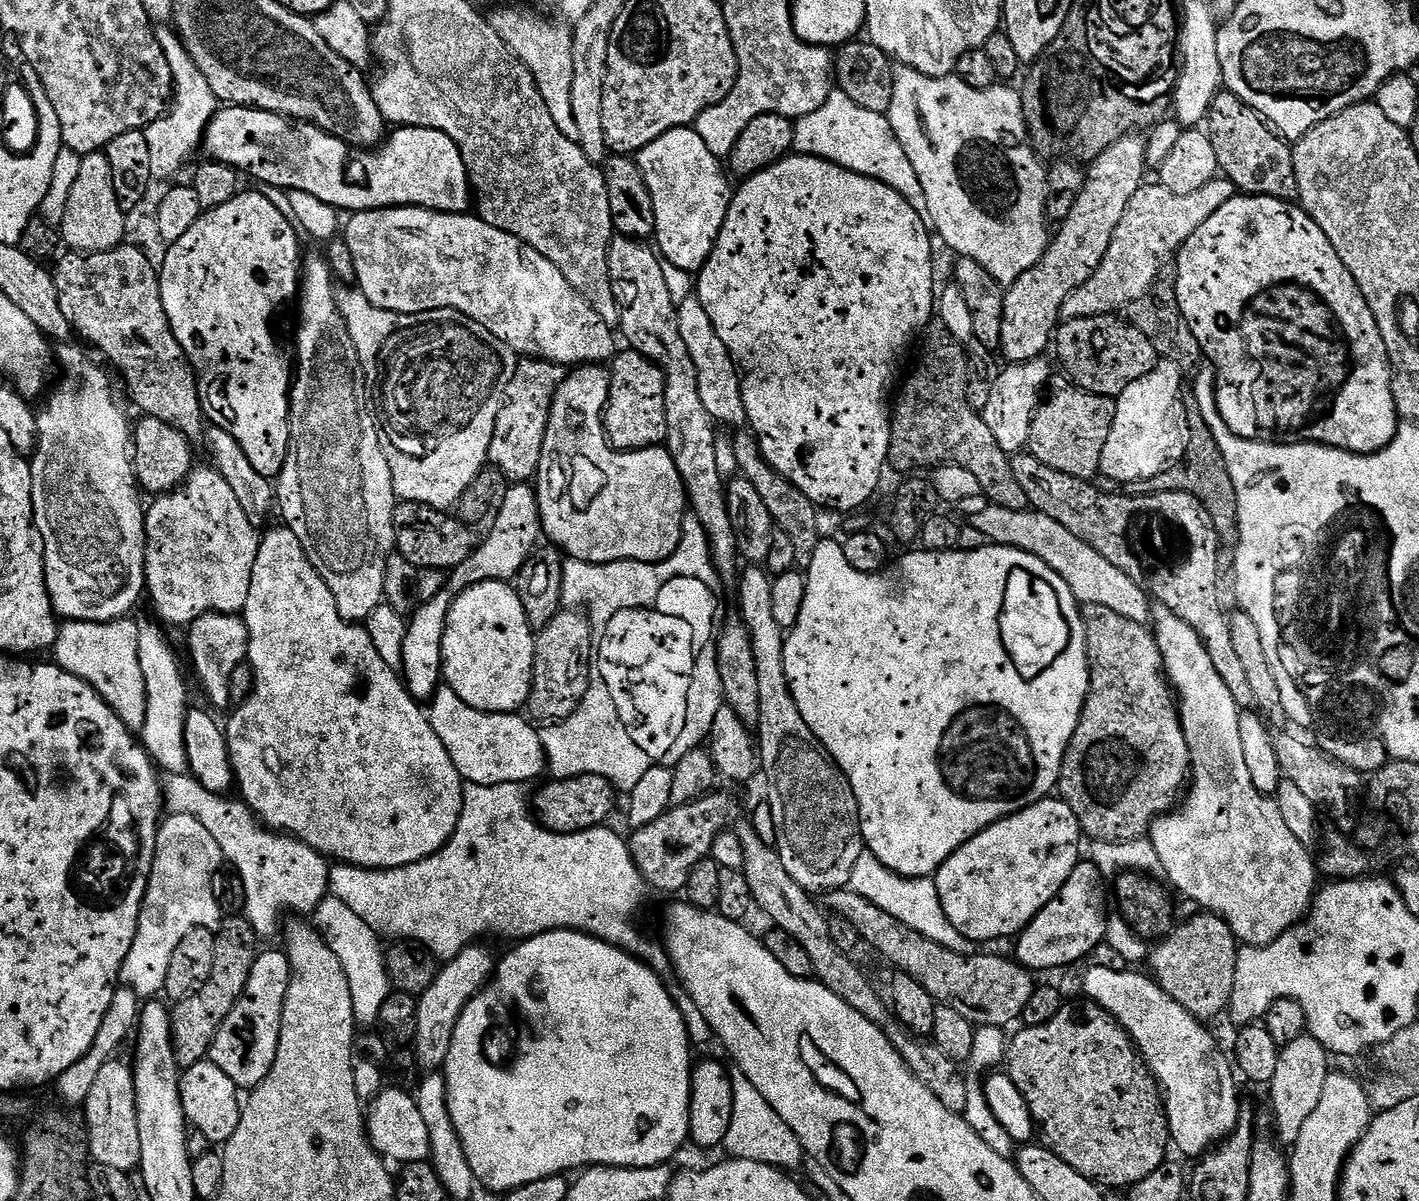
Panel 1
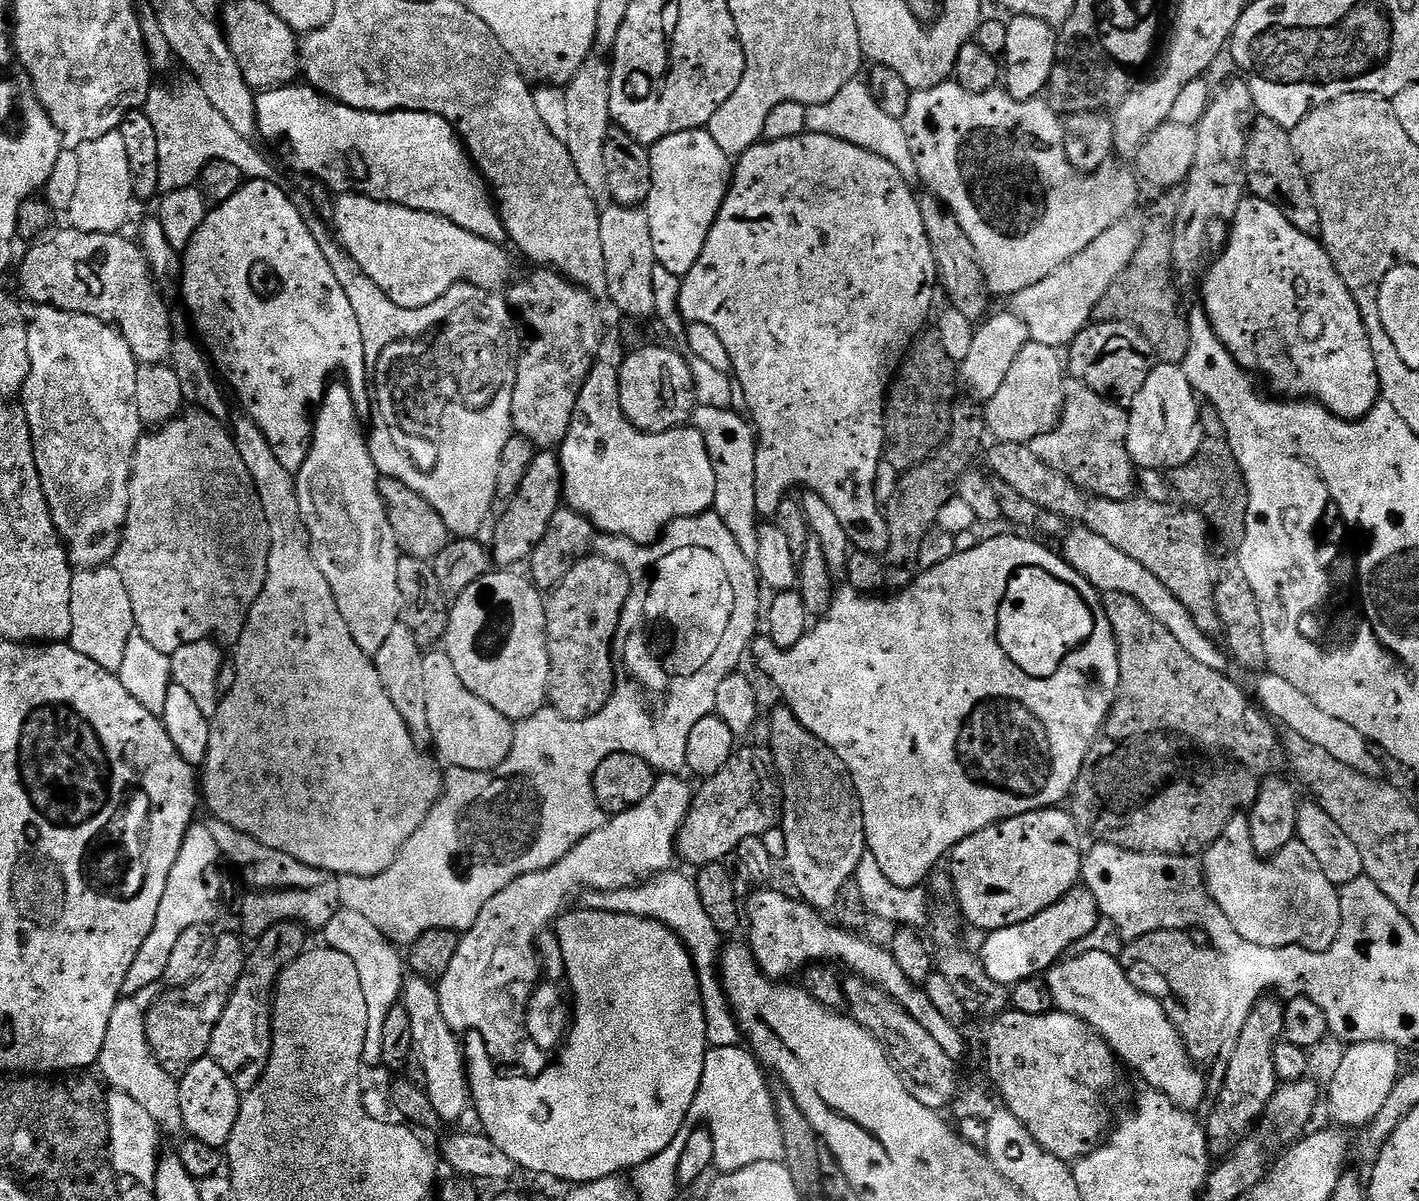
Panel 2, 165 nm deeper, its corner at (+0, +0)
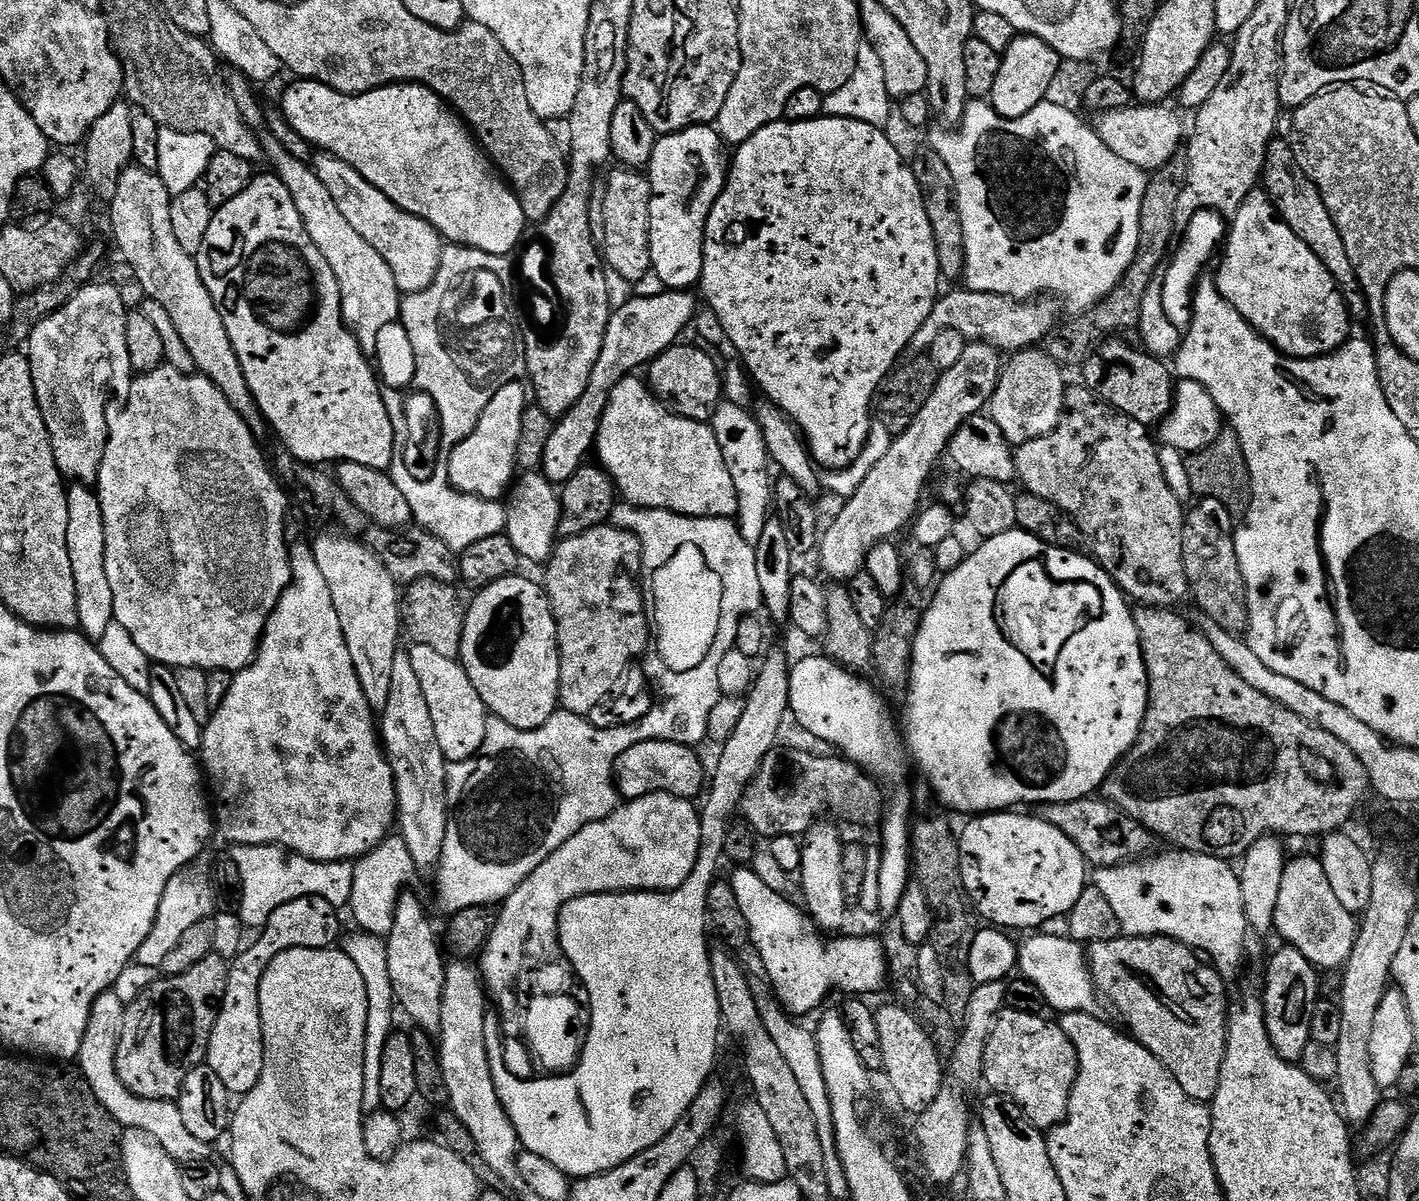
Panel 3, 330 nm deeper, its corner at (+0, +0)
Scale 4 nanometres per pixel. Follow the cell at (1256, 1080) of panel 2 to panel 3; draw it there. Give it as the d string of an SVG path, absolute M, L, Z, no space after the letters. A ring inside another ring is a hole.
M1280 946L1280 949L1269 958L1268 969L1264 972L1262 999L1266 1030L1270 1034L1274 1050L1278 1050L1278 1054L1289 1062L1298 1062L1302 1050L1306 1050L1309 1040L1312 1039L1308 1027L1314 1006L1321 995L1320 982L1316 975L1318 975L1316 965L1311 964L1296 948L1287 946Z

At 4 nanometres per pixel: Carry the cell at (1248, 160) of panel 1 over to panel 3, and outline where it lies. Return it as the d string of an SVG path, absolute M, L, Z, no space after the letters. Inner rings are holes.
M1273 139L1265 154L1264 169L1262 175L1262 188L1267 192L1277 216L1314 250L1314 258L1330 270L1330 274L1336 279L1336 286L1344 295L1344 304L1348 307L1353 317L1369 315L1368 299L1364 291L1360 289L1358 278L1354 274L1354 266L1350 262L1350 256L1346 254L1346 246L1342 246L1342 236L1338 234L1338 226L1334 226L1334 218L1330 218L1330 210L1326 210L1326 202L1322 202L1322 194L1310 182L1310 178L1298 166L1294 158L1294 150L1287 139Z

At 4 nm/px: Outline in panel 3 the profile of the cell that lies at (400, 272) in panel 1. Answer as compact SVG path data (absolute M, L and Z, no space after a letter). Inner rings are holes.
M317 155L314 167L318 178L322 178L322 186L326 186L330 198L334 198L334 206L342 210L342 218L346 218L346 222L350 222L350 226L354 226L354 230L358 230L358 234L362 234L362 238L382 254L400 293L426 290L434 282L440 262L442 237L436 228L430 226L430 222L394 206L382 190L370 186L358 170L346 166L346 162L337 156Z

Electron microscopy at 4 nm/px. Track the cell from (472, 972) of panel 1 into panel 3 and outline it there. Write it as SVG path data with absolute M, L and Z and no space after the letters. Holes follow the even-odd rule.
M661 792L621 803L606 818L590 822L575 832L502 901L497 916L495 913L488 940L478 953L478 972L491 1003L493 1000L508 1020L521 1015L522 1000L516 997L516 979L523 974L524 963L531 958L532 952L544 952L551 944L553 947L560 926L560 911L566 902L607 892L673 892L692 876L699 849L700 814L697 805Z

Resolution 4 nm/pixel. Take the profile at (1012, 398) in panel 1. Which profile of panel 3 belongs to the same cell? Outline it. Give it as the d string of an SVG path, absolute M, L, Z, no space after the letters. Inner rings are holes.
M1039 347L1025 348L1007 357L992 395L990 415L1009 444L1019 446L1056 429L1064 412L1064 376L1065 369Z

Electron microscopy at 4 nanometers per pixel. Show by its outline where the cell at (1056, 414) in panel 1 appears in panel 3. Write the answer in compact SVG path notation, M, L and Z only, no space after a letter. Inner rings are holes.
M1086 386L1080 388L1069 387L1064 394L1064 412L1060 415L1058 426L1050 434L1042 438L1034 438L1030 442L1019 445L1014 452L1014 476L1020 480L1021 489L1024 492L1034 494L1038 498L1046 498L1054 506L1058 506L1063 512L1071 518L1073 522L1082 530L1085 541L1090 545L1091 555L1101 568L1106 569L1108 576L1120 588L1129 601L1146 608L1166 608L1175 609L1176 604L1180 604L1185 599L1189 599L1188 579L1186 578L1186 566L1182 562L1182 530L1184 529L1184 518L1186 515L1185 505L1170 490L1166 483L1166 478L1162 474L1162 462L1160 461L1160 448L1157 441L1152 436L1149 429L1142 422L1122 414L1117 408L1112 408L1106 401L1101 400L1095 392L1092 392Z

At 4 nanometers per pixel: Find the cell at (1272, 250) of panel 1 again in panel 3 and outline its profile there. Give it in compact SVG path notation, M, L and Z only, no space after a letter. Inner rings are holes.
M1263 190L1251 192L1242 202L1241 208L1238 209L1235 216L1231 217L1230 231L1227 233L1227 241L1222 249L1222 259L1223 258L1224 261L1220 264L1220 273L1214 276L1216 289L1220 291L1222 298L1230 302L1230 306L1234 306L1234 310L1238 310L1238 314L1242 314L1244 321L1246 321L1259 336L1264 337L1269 344L1274 345L1276 351L1283 352L1285 356L1294 356L1297 360L1309 360L1315 356L1329 356L1331 352L1336 352L1339 348L1343 348L1344 345L1348 343L1350 339L1350 333L1348 333L1350 313L1348 307L1344 304L1344 295L1336 286L1336 279L1330 274L1330 270L1326 270L1326 266L1322 266L1322 262L1318 262L1318 258L1314 258L1314 250L1310 250L1310 246L1306 246L1306 242L1302 242L1302 238L1298 238L1298 234L1294 234L1294 230L1290 230L1290 226L1286 226L1286 222L1277 216L1267 192Z

